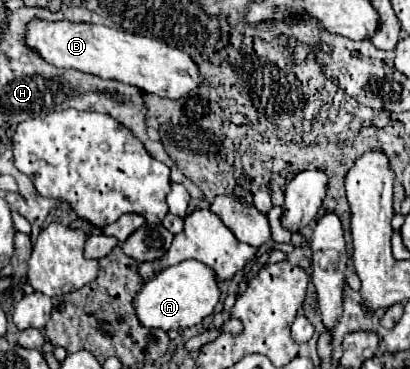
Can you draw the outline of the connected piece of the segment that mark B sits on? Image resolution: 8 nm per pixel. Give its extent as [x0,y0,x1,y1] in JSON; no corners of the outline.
[23,19,203,99]

